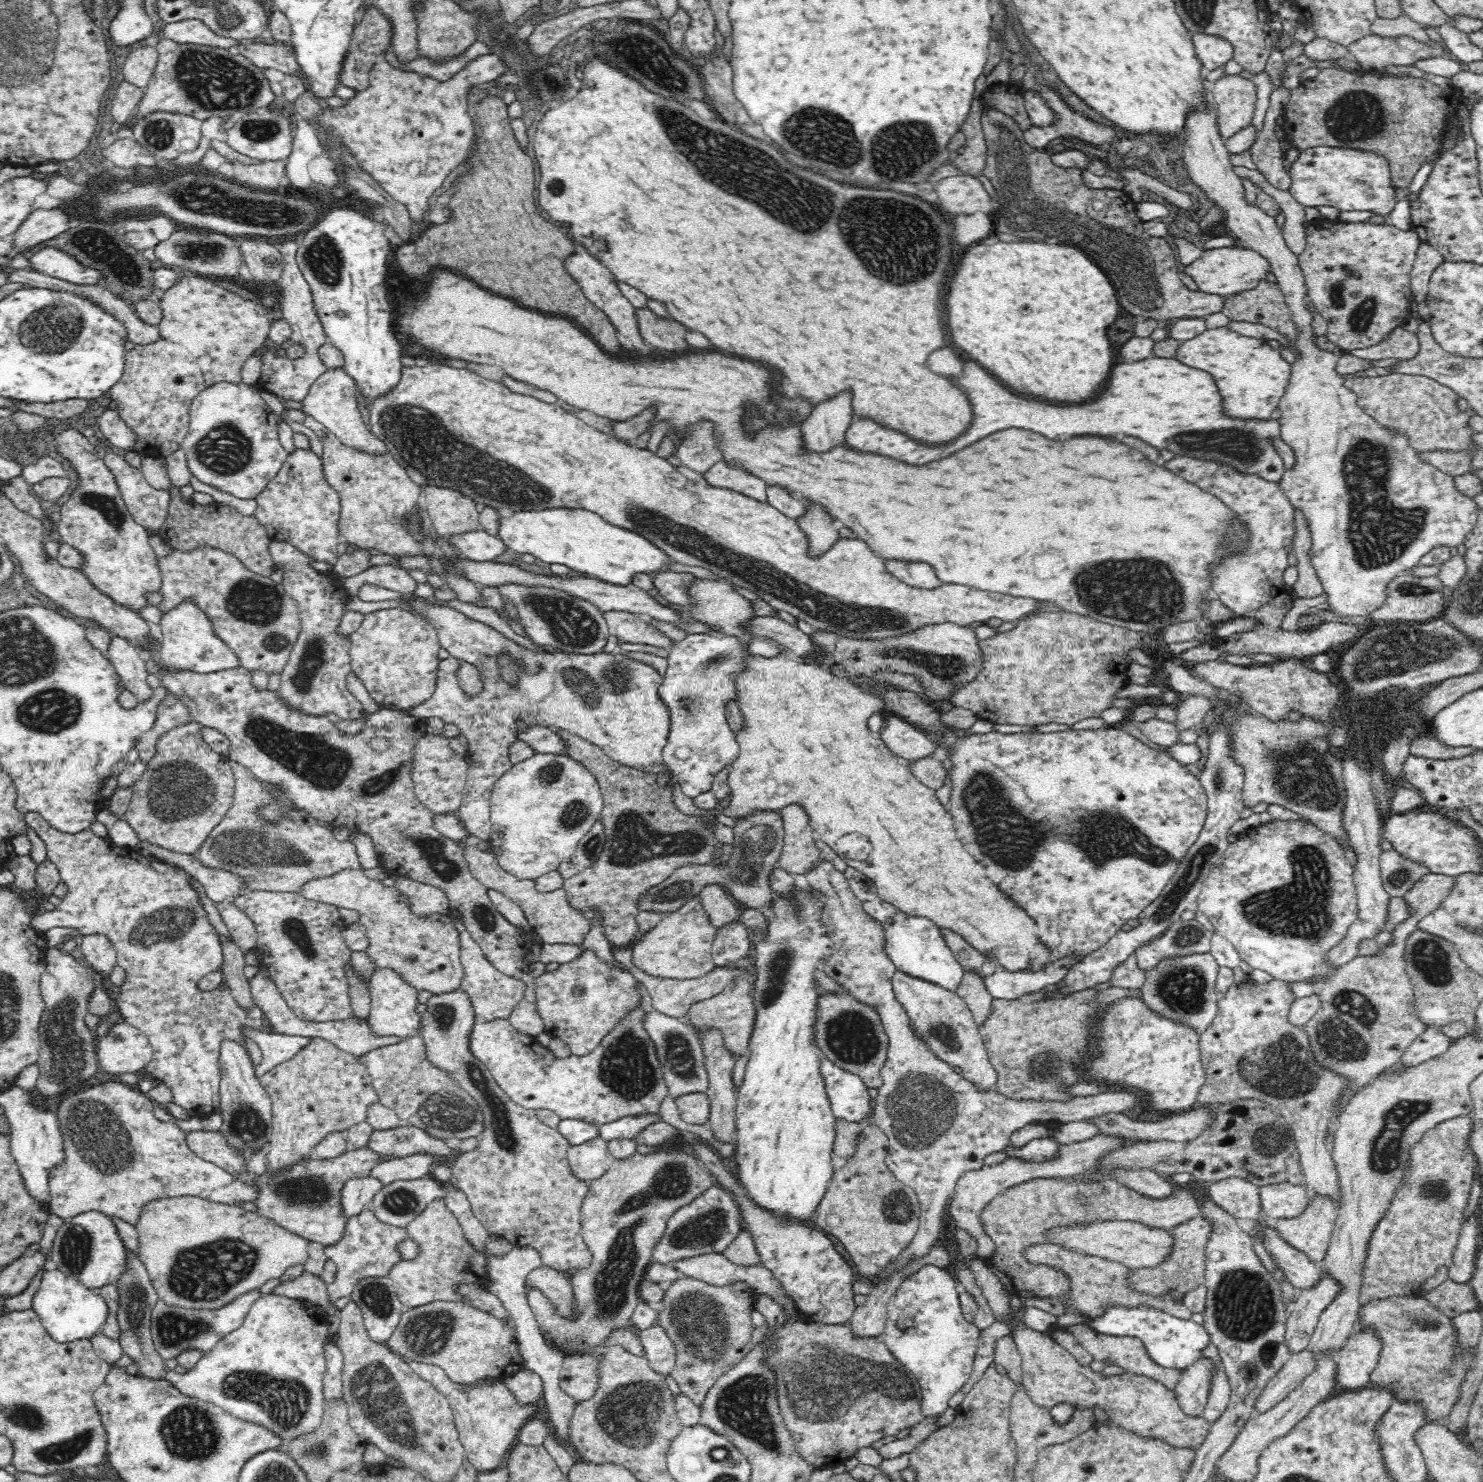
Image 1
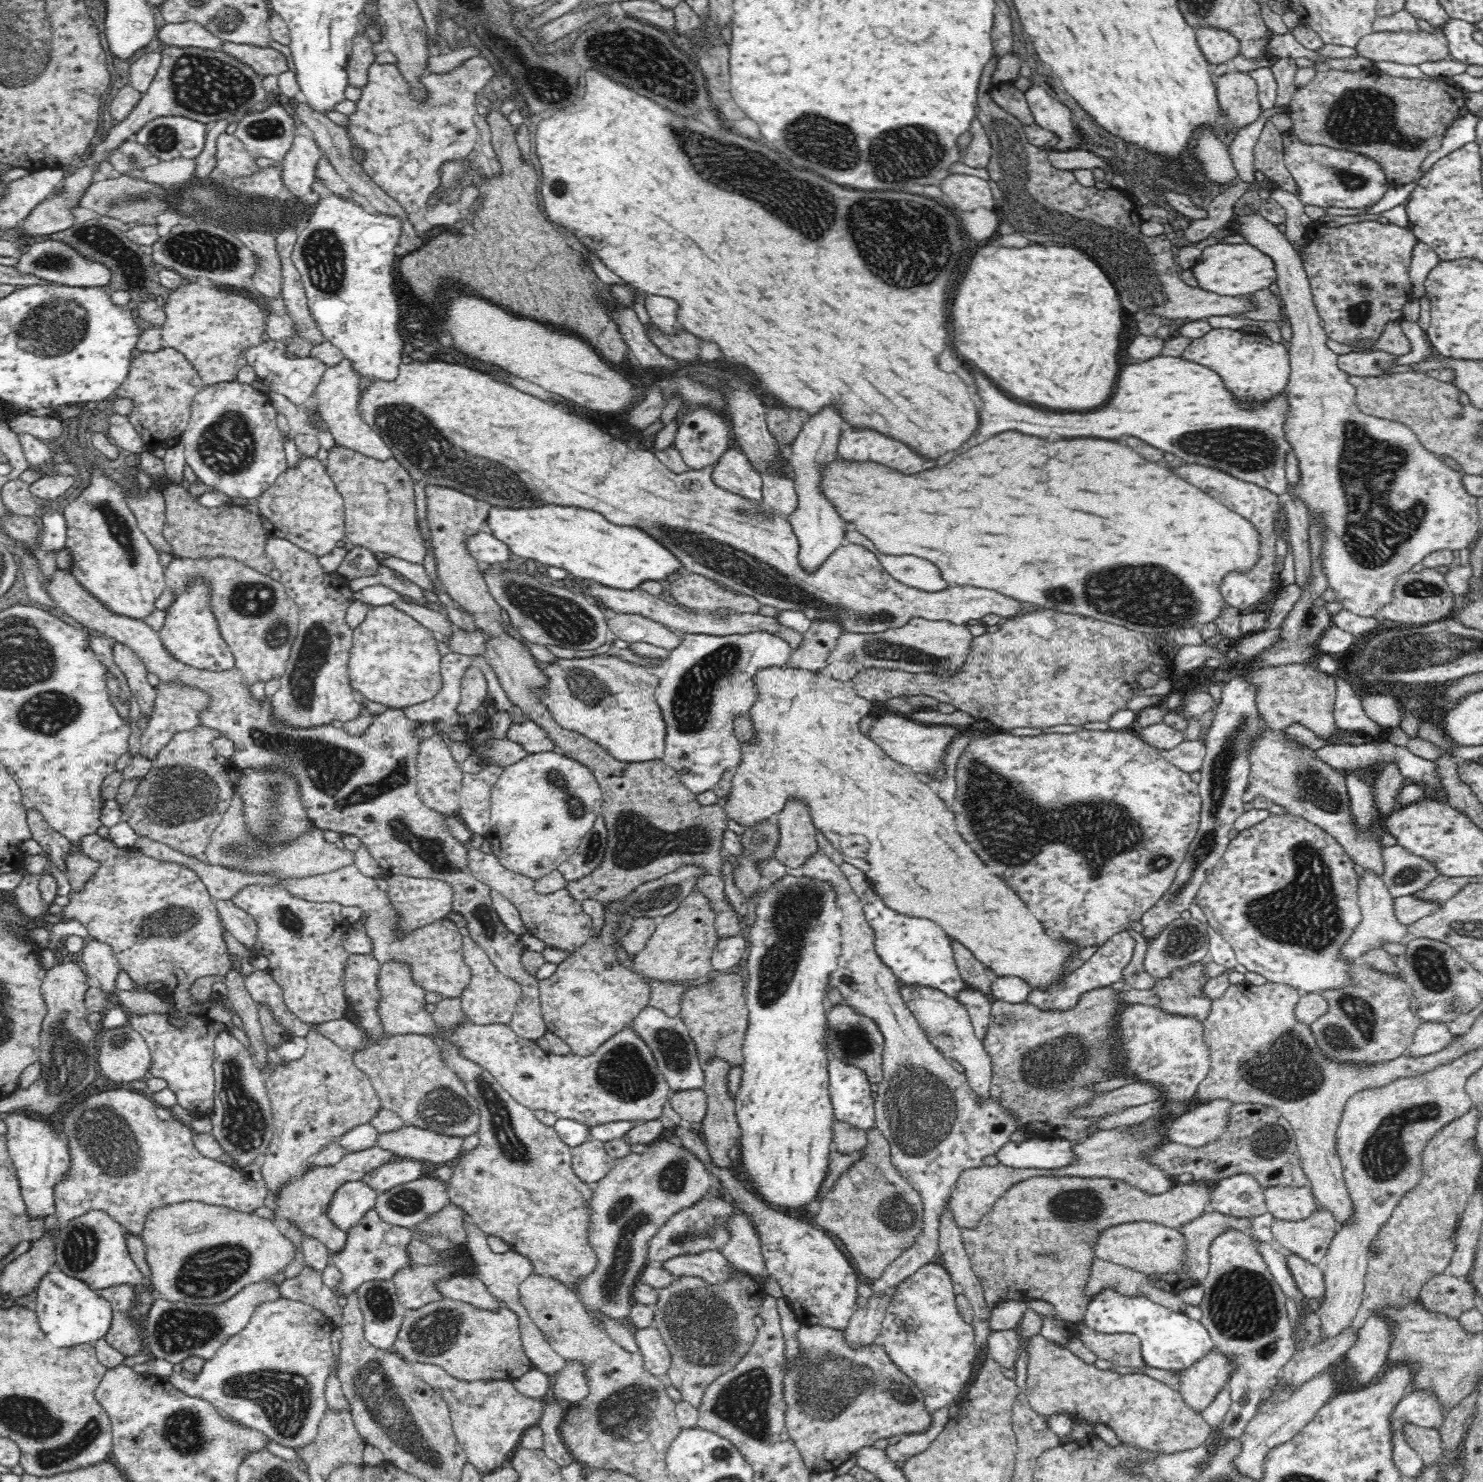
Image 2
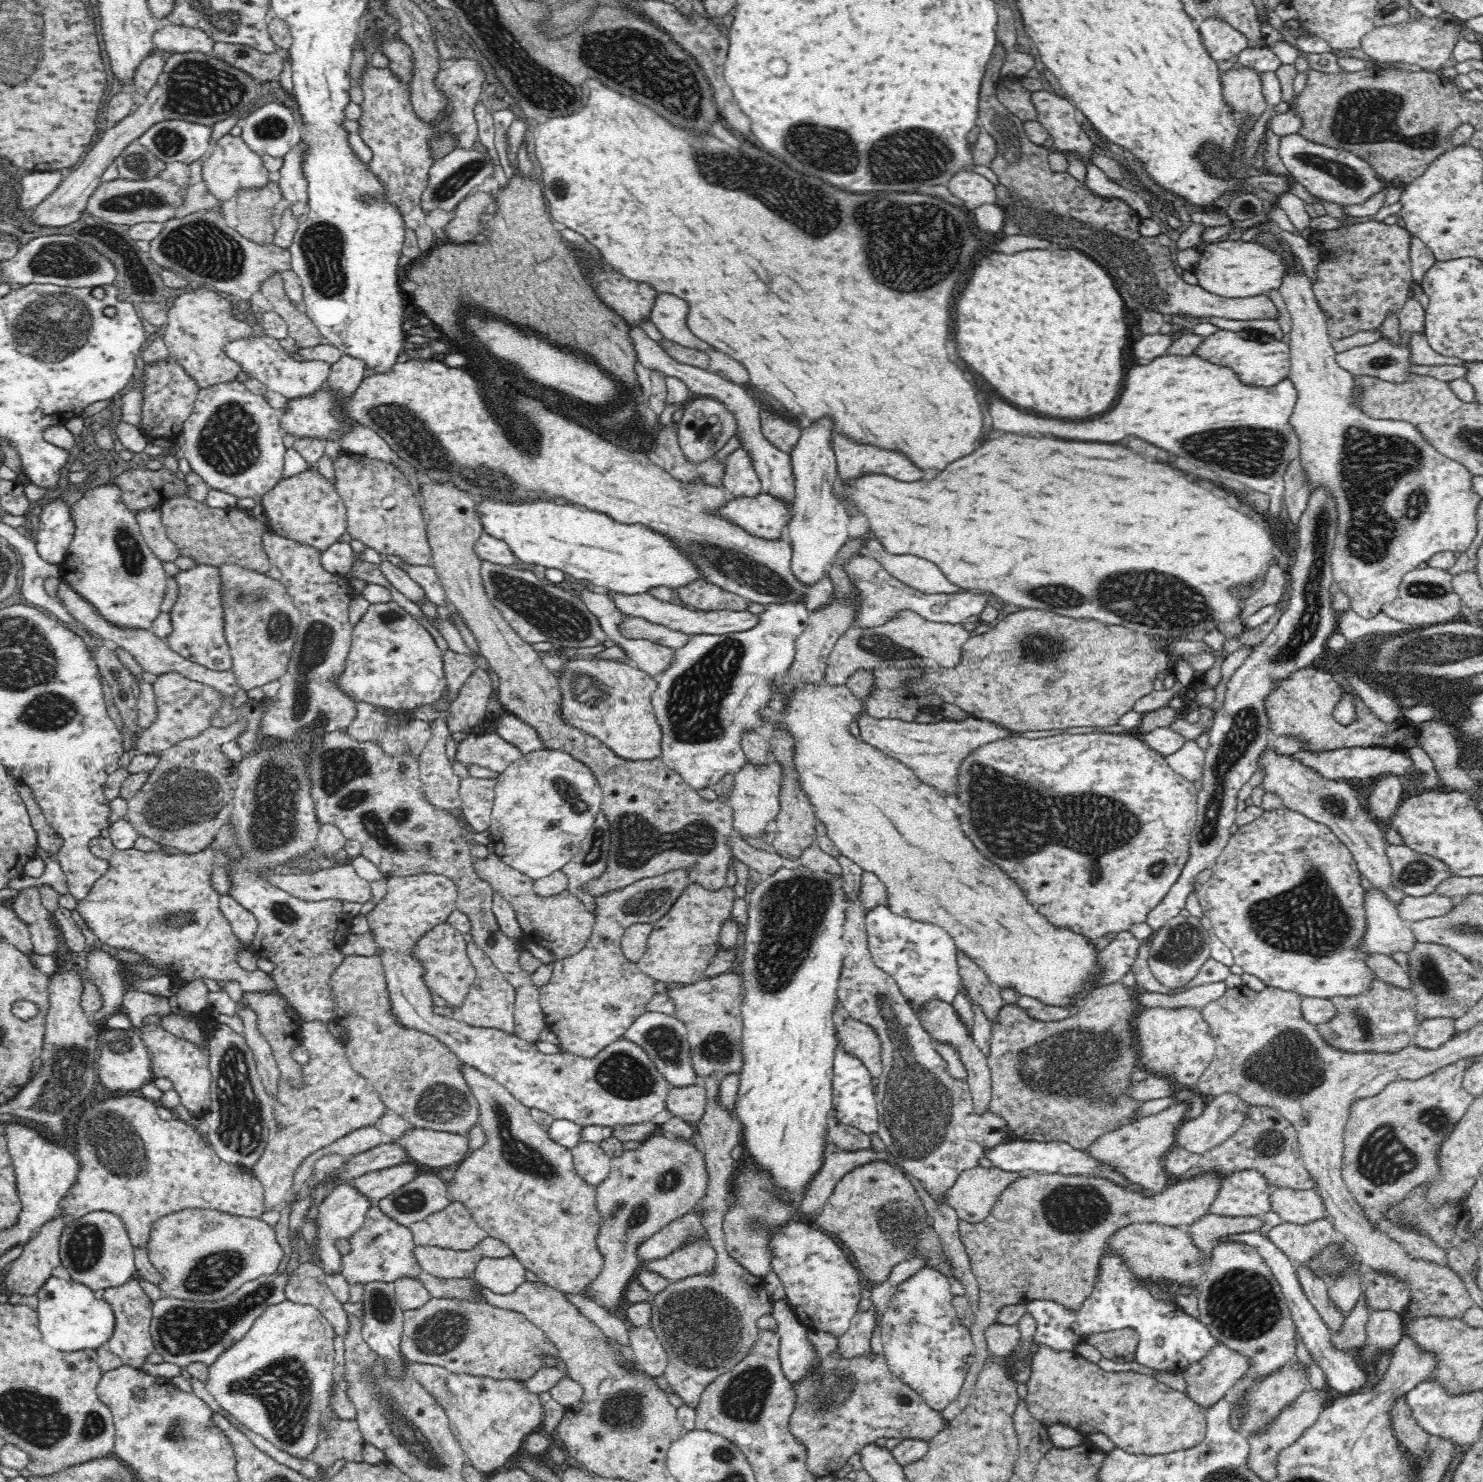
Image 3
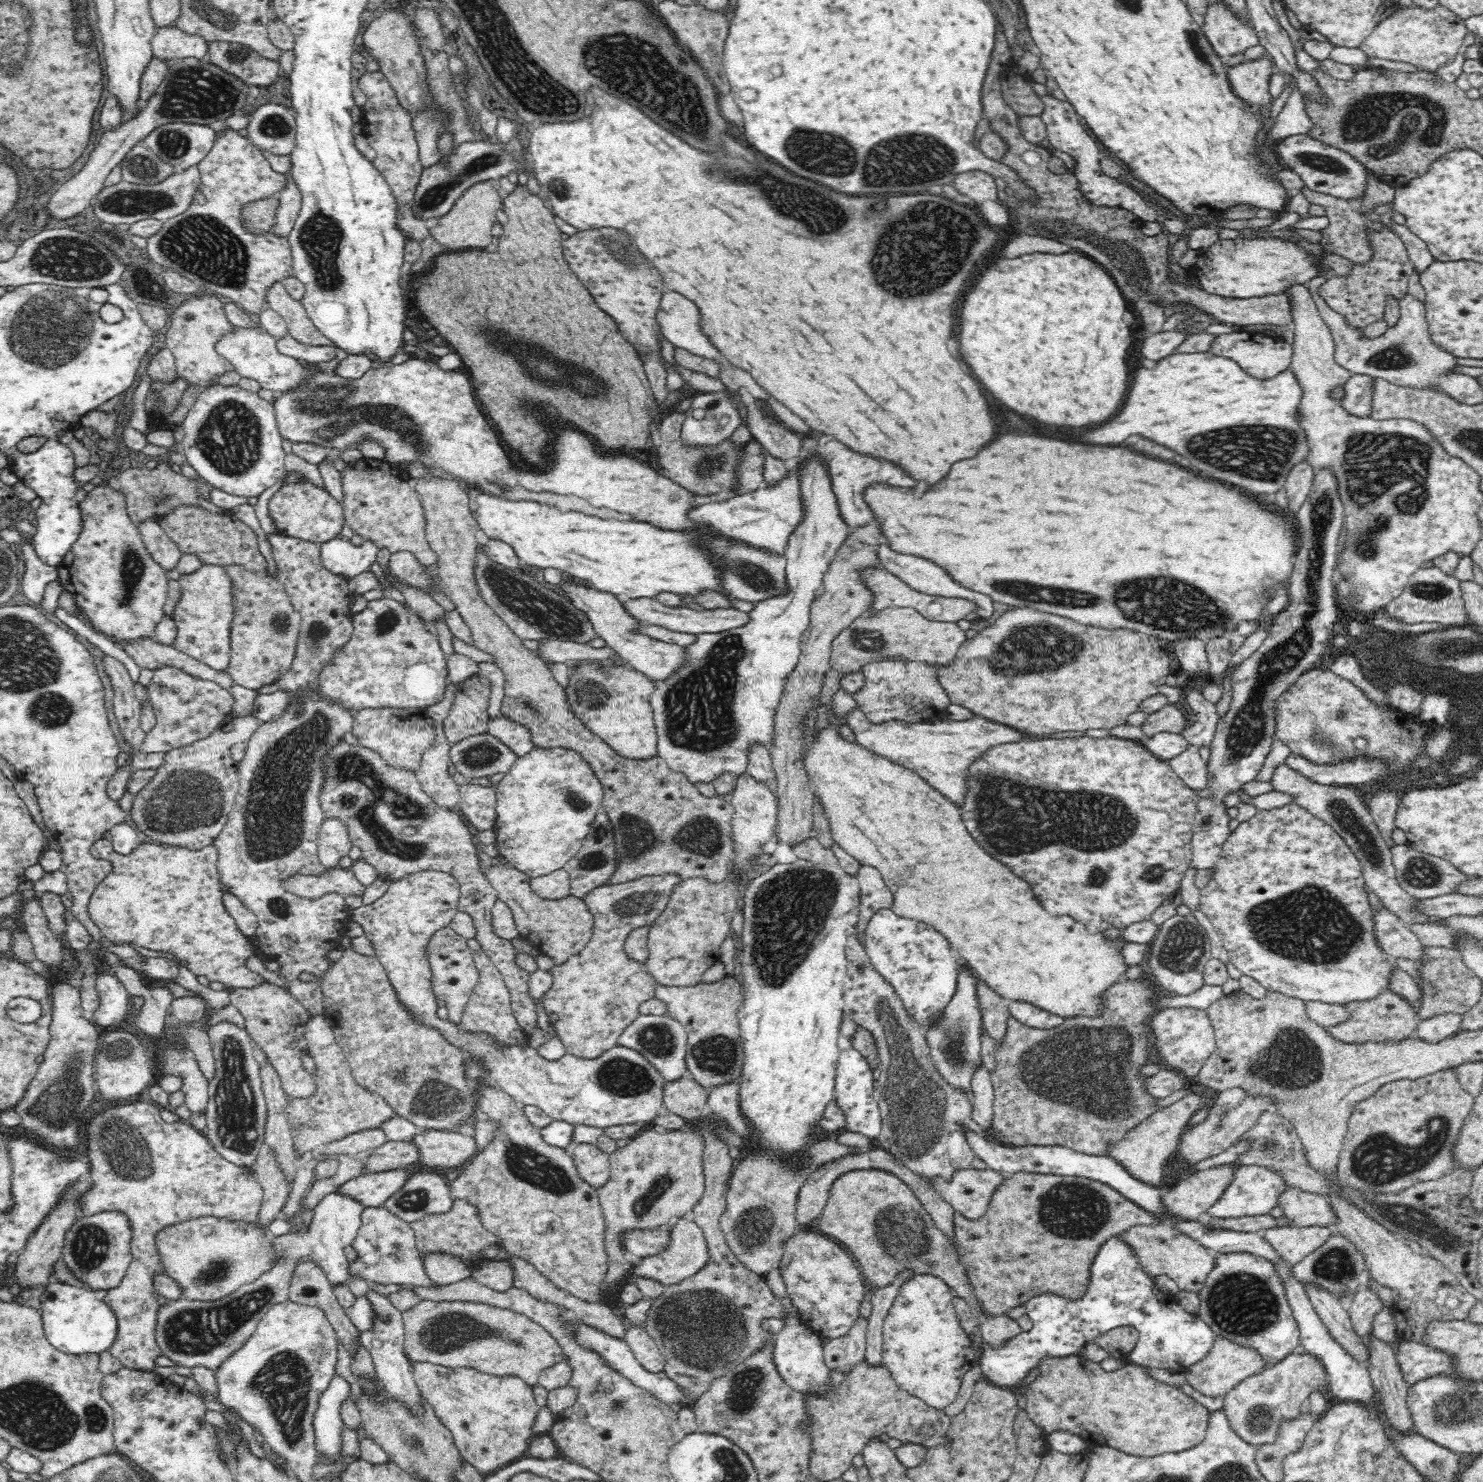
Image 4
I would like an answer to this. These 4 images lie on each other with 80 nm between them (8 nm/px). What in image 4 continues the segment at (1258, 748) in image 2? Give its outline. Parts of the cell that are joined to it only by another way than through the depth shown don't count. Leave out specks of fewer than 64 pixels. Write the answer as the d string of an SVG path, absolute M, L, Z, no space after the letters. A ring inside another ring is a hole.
M1286 762L1284 764L1280 764L1276 769L1274 769L1274 774L1272 776L1272 779L1270 781L1272 785L1272 789L1275 792L1282 792L1284 794L1288 794L1292 798L1292 803L1296 804L1297 806L1300 806L1301 808L1304 808L1309 814L1312 814L1312 817L1318 818L1322 822L1326 822L1329 826L1332 826L1334 828L1334 831L1338 833L1344 841L1346 841L1346 844L1351 848L1351 851L1356 855L1356 858L1358 858L1358 861L1360 861L1362 876L1364 878L1365 884L1368 887L1369 893L1376 894L1376 897L1381 900L1383 905L1388 909L1394 912L1394 914L1397 914L1400 917L1400 920L1403 920L1408 925L1414 924L1414 922L1424 922L1429 919L1438 919L1438 918L1428 918L1426 915L1420 915L1420 913L1416 913L1416 911L1412 911L1412 906L1414 906L1414 898L1407 894L1397 882L1396 875L1395 875L1395 868L1392 862L1391 852L1390 852L1390 846L1387 844L1387 842L1384 840L1384 837L1380 834L1380 830L1378 829L1378 826L1376 825L1376 822L1374 821L1374 818L1370 815L1370 812L1368 811L1368 808L1366 805L1364 805L1364 802L1358 798L1358 794L1352 788L1349 788L1349 786L1344 785L1324 785L1324 784L1318 784L1314 782L1312 779L1308 779L1308 777L1300 774L1298 770L1294 770L1290 768L1290 766L1286 765Z

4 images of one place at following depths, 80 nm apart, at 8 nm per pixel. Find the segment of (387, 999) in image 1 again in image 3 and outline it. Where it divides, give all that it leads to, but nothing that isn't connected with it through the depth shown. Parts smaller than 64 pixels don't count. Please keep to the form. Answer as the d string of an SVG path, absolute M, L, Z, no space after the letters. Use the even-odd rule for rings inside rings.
M417 874L412 876L386 877L388 893L384 902L377 903L374 910L367 914L369 927L373 930L375 943L383 953L383 963L386 989L390 997L390 1013L394 1021L403 1028L418 1030L424 1034L436 1037L449 1047L458 1059L465 1064L477 1068L482 1074L493 1078L501 1084L522 1105L529 1109L538 1109L551 1114L558 1120L571 1120L576 1124L585 1126L618 1126L633 1125L648 1122L659 1112L667 1108L665 1104L669 1083L661 1075L654 1061L641 1047L622 1036L602 1048L592 1058L579 1057L572 1053L542 1053L535 1043L508 1034L500 1029L476 1027L465 1024L457 1017L444 1017L432 1012L432 992L424 985L422 974L424 969L416 957L412 957L412 948L418 938L442 922L447 922L451 912L456 910L458 897L457 887L448 877L438 874Z

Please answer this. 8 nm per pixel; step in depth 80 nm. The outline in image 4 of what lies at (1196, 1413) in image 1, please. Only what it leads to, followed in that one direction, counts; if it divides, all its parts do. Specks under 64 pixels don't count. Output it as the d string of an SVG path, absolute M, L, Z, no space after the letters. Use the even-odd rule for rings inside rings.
M1217 1336L1210 1352L1203 1360L1184 1370L1186 1382L1204 1396L1225 1398L1235 1386L1238 1386L1245 1378L1262 1373L1265 1363L1262 1357L1258 1357L1256 1350L1244 1348L1226 1338Z

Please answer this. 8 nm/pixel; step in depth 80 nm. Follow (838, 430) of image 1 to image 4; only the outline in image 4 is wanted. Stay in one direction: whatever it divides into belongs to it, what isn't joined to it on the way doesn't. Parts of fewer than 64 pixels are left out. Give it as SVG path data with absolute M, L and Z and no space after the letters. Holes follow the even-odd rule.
M811 430L808 434L801 435L801 445L801 455L794 463L797 463L798 468L802 520L790 533L785 549L789 591L785 595L757 602L756 608L749 613L748 624L740 628L714 634L696 634L696 640L684 647L684 664L678 670L674 670L668 678L659 680L658 687L649 698L657 728L658 757L662 758L671 770L684 774L694 785L710 784L725 773L732 776L746 773L748 750L752 742L761 742L770 748L775 712L784 690L784 680L798 662L800 638L810 622L811 604L818 594L824 592L825 572L849 535L848 525L843 521L831 483L828 460L820 454L814 454L814 446L818 446L816 434L812 434Z

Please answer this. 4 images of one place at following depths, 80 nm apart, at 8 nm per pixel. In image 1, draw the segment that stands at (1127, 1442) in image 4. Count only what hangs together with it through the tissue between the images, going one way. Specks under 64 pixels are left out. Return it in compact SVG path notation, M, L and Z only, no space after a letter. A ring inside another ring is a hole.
M976 1258L968 1266L976 1285L987 1299L988 1307L994 1313L995 1321L1008 1323L1010 1327L1010 1337L1014 1339L1021 1354L1022 1388L1036 1404L1052 1409L1056 1402L1065 1401L1075 1407L1102 1408L1121 1428L1141 1436L1161 1438L1172 1446L1191 1446L1197 1449L1204 1442L1210 1423L1204 1417L1186 1415L1176 1401L1175 1391L1168 1390L1164 1383L1143 1375L1123 1373L1101 1378L1101 1375L1092 1372L1089 1366L1081 1366L1074 1355L1060 1346L1049 1332L1028 1328L1020 1314L1013 1312L1014 1309L1010 1305L1012 1295L1006 1291L1001 1280L988 1269L985 1260Z

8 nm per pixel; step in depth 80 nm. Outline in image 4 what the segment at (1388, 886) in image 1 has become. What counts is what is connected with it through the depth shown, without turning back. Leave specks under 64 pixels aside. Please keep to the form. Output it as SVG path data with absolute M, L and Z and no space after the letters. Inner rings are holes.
M1408 844L1393 845L1390 847L1392 862L1395 868L1395 875L1399 886L1410 894L1415 900L1424 900L1453 893L1453 891L1466 881L1466 875L1458 871L1456 867L1447 860L1424 854L1419 850L1414 850Z

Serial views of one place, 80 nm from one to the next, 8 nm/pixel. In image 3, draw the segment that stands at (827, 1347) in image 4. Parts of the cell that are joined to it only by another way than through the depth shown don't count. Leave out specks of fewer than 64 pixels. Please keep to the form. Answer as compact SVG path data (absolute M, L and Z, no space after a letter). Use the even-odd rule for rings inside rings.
M876 1307L869 1310L858 1311L850 1322L848 1330L839 1336L839 1354L844 1358L862 1356L871 1352L873 1332L878 1328Z

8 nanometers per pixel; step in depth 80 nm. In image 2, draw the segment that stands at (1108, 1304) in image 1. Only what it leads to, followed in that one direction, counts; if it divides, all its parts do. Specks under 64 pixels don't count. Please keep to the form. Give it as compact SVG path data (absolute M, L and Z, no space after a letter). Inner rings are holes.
M1103 1259L1092 1260L1084 1286L1083 1294L1089 1301L1102 1292L1114 1290L1125 1298L1146 1298L1158 1306L1186 1315L1187 1306L1177 1295L1156 1288L1154 1282L1148 1281L1148 1277L1139 1271Z

